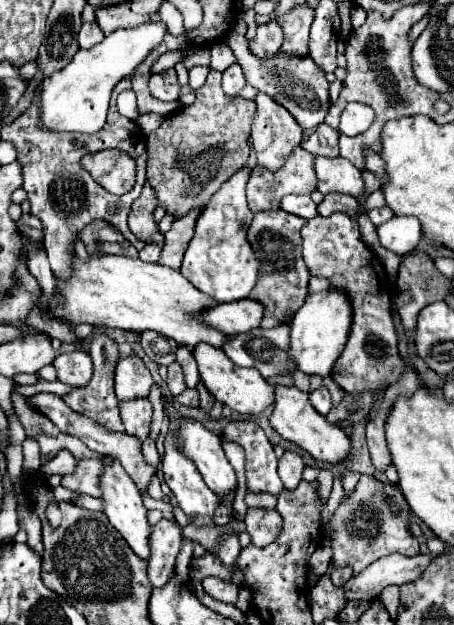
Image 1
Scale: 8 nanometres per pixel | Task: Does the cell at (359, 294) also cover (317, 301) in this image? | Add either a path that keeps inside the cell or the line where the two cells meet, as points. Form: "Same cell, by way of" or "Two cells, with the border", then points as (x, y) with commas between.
Two cells, with the border (330, 287), (343, 288), (348, 293), (353, 308), (351, 332), (344, 351), (340, 354), (332, 368), (331, 375)

